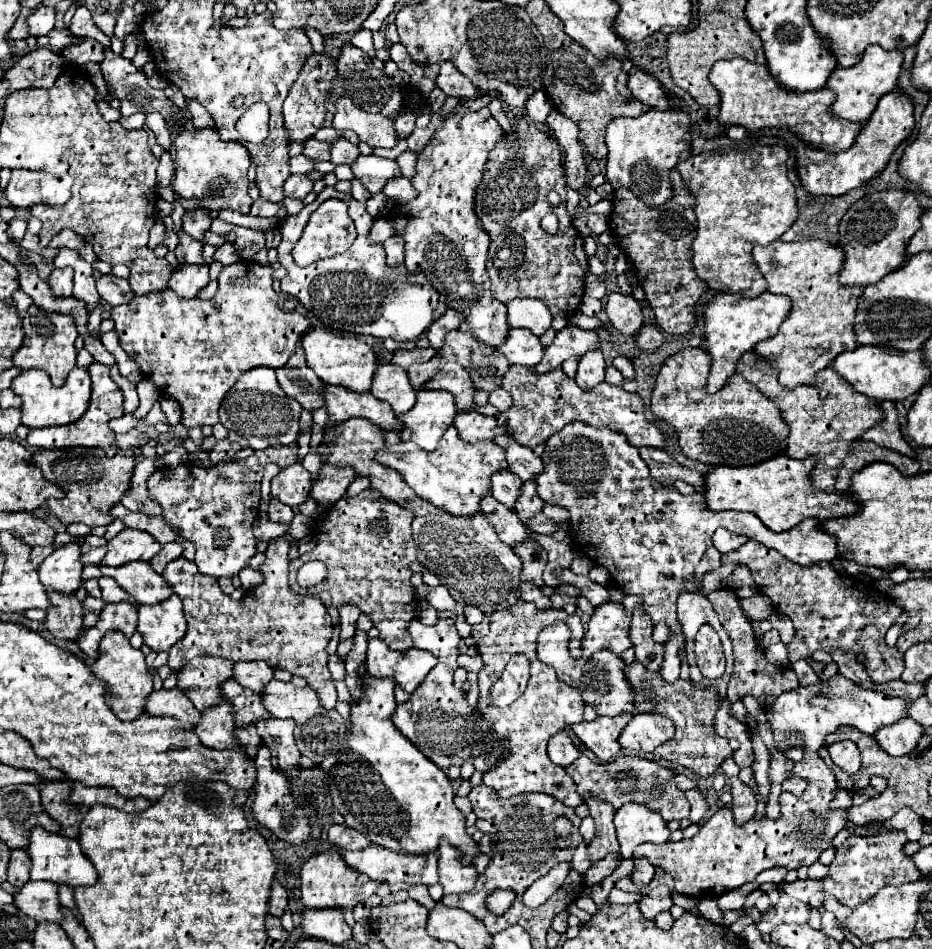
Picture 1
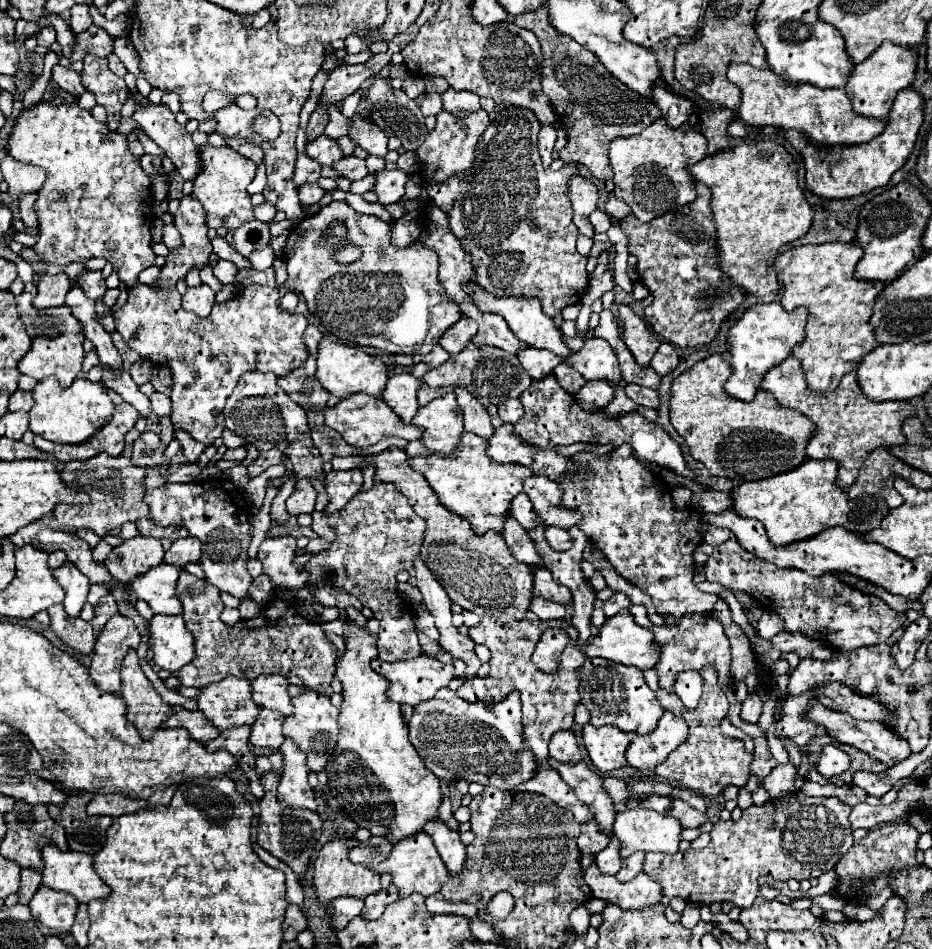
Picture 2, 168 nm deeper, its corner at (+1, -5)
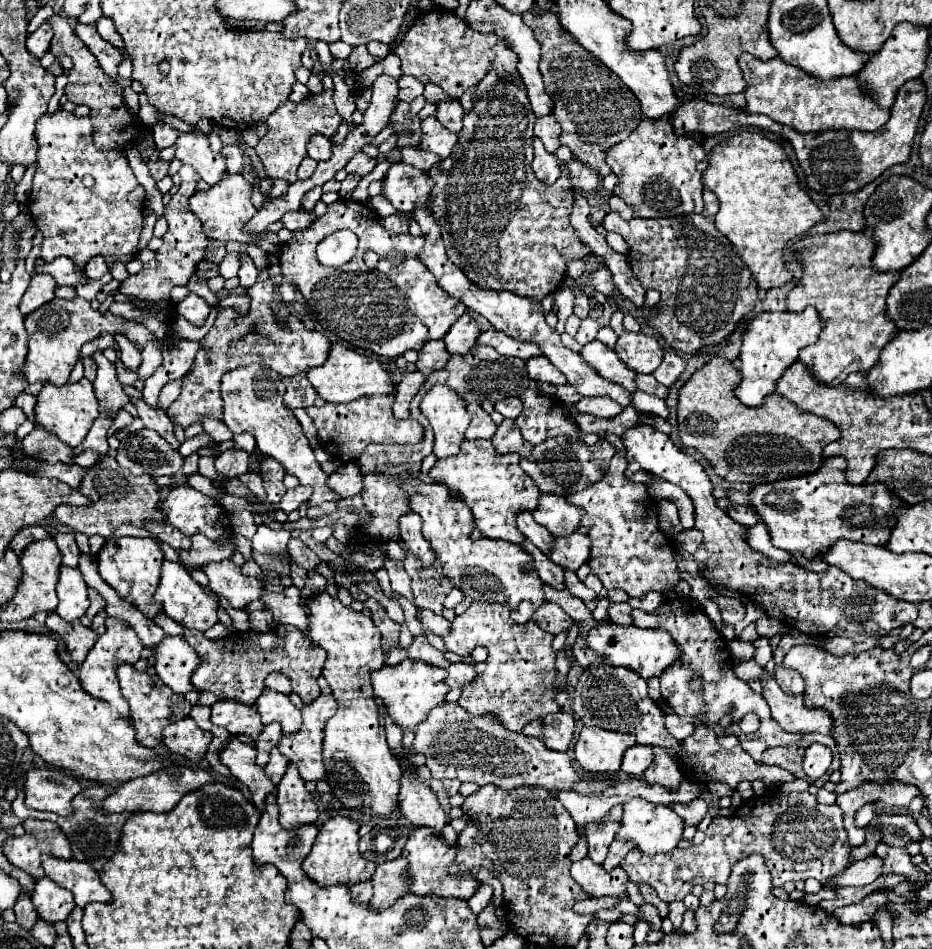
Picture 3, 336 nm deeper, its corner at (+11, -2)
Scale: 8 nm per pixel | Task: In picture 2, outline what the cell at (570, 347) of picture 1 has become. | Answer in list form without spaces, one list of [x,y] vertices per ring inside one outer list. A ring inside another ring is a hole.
[[[602,338],[586,340],[584,348],[570,356],[566,364],[580,372],[586,380],[606,380],[610,384],[620,384],[622,380],[618,356],[614,348]]]

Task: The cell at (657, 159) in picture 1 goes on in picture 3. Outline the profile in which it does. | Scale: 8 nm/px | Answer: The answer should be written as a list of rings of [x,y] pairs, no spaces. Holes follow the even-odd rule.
[[[644,119],[620,143],[606,153],[606,163],[618,177],[614,195],[634,209],[634,217],[672,217],[682,213],[700,213],[702,203],[702,171],[708,157],[692,135],[676,135],[670,119]]]

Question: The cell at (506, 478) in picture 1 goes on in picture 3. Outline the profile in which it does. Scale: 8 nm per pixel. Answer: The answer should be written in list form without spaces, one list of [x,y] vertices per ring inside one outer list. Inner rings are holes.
[[[520,513],[520,517],[516,517],[516,525],[520,529],[520,533],[530,539],[542,553],[548,553],[550,549],[550,543],[552,543],[552,535],[542,527],[538,525],[530,513]]]

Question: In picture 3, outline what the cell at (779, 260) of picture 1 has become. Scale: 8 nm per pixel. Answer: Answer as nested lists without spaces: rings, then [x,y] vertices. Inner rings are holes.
[[[830,233],[820,235],[816,241],[800,251],[802,255],[802,279],[786,297],[786,307],[791,312],[802,312],[812,305],[824,321],[820,339],[800,351],[800,363],[812,373],[812,377],[824,385],[838,385],[848,373],[870,369],[878,361],[878,353],[894,337],[896,327],[886,317],[886,295],[892,283],[896,283],[898,271],[878,273],[872,271],[870,259],[874,253],[872,237],[860,233]]]

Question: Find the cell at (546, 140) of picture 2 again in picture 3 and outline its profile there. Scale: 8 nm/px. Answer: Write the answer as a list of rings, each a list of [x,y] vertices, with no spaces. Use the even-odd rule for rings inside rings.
[[[534,137],[534,161],[532,161],[532,169],[536,173],[536,177],[544,183],[554,183],[560,177],[560,167],[558,167],[558,159],[554,155],[550,155],[542,141],[538,137]]]

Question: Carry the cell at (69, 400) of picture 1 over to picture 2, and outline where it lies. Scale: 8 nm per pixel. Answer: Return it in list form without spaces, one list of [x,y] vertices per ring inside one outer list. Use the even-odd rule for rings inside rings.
[[[50,376],[34,388],[36,404],[30,410],[30,430],[50,442],[58,444],[84,444],[98,430],[102,430],[114,416],[114,404],[106,394],[104,382],[90,382],[76,378],[70,388],[62,388],[60,382]]]

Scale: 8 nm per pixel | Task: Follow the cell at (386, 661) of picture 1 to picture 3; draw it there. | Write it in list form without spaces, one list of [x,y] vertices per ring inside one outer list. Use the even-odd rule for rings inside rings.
[[[404,659],[398,665],[384,665],[382,669],[372,671],[372,687],[376,697],[384,701],[390,719],[396,721],[402,729],[414,731],[414,727],[420,721],[424,721],[428,711],[444,701],[448,693],[448,687],[444,685],[444,677],[446,677],[446,669],[428,665],[420,659]]]

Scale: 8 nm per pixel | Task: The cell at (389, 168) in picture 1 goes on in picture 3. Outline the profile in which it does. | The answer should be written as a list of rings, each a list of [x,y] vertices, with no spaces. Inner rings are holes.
[[[394,163],[388,173],[382,179],[382,195],[398,209],[398,211],[412,211],[416,205],[426,207],[428,205],[428,193],[432,189],[432,183],[426,179],[426,173],[420,169],[414,169],[406,163]]]

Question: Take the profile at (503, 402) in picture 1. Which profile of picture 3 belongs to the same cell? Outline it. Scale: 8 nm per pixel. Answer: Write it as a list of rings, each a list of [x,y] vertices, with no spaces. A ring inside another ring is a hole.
[[[504,397],[504,399],[500,399],[500,401],[494,405],[494,409],[496,409],[498,413],[502,413],[504,417],[514,419],[514,417],[518,417],[520,411],[522,411],[522,401],[520,401],[518,397]]]

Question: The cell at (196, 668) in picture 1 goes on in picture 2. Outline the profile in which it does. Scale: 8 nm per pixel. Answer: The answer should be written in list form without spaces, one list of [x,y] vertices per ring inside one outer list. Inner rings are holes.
[[[224,678],[218,684],[210,684],[210,688],[202,688],[200,696],[196,698],[204,716],[220,730],[236,728],[236,726],[252,726],[258,718],[258,704],[252,700],[252,686],[246,678]]]

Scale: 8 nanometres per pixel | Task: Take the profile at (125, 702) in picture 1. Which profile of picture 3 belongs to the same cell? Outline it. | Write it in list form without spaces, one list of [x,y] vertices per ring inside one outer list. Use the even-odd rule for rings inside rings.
[[[128,663],[118,665],[116,673],[118,673],[118,679],[120,679],[122,695],[124,695],[124,699],[130,705],[130,717],[132,717],[132,723],[136,727],[136,741],[140,745],[144,745],[144,747],[156,747],[156,745],[160,745],[162,743],[162,729],[168,723],[186,717],[190,713],[192,705],[184,699],[184,695],[178,695],[178,693],[172,695],[172,689],[168,689],[166,685],[160,685],[158,679],[154,679],[154,677],[150,677],[146,673],[138,673]]]

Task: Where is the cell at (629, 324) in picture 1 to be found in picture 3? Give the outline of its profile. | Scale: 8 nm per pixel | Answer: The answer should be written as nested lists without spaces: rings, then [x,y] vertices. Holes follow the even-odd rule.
[[[624,331],[616,343],[618,357],[638,373],[654,373],[664,355],[658,339],[648,337],[644,333]]]

